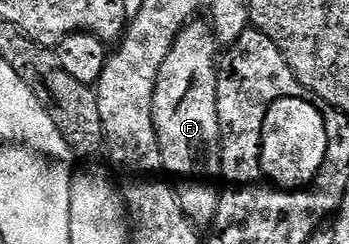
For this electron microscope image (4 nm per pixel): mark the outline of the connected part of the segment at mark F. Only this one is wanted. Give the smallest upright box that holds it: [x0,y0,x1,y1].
[154,19,224,227]

